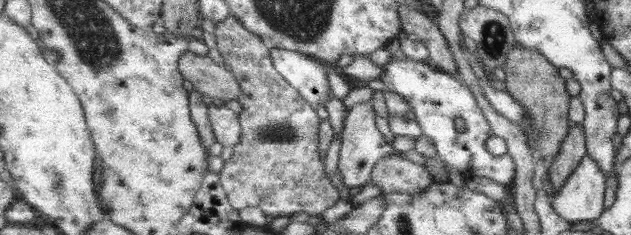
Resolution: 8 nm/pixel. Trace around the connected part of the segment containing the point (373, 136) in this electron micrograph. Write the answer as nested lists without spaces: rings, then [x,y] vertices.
[[[362,102],[355,104],[349,111],[345,121],[345,133],[342,134],[342,148],[340,151],[340,162],[338,171],[342,181],[348,188],[367,186],[370,181],[374,165],[381,159],[397,153],[393,145],[389,144],[387,138],[381,135],[381,131],[375,125],[375,109],[371,103]]]

